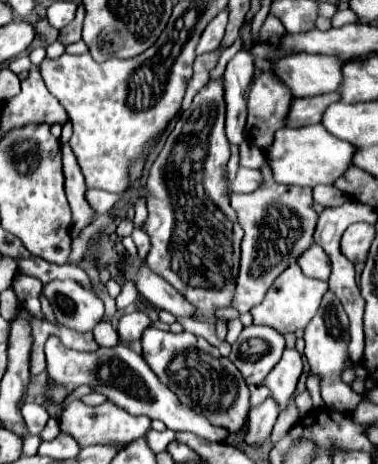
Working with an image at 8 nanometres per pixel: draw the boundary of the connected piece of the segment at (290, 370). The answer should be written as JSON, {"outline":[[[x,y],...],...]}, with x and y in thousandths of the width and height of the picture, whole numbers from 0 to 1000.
{"outline":[[[757,750],[746,776],[725,789],[725,797],[693,823],[714,841],[714,853],[730,862],[741,884],[762,879],[794,806],[799,806],[799,772],[788,754]]]}

